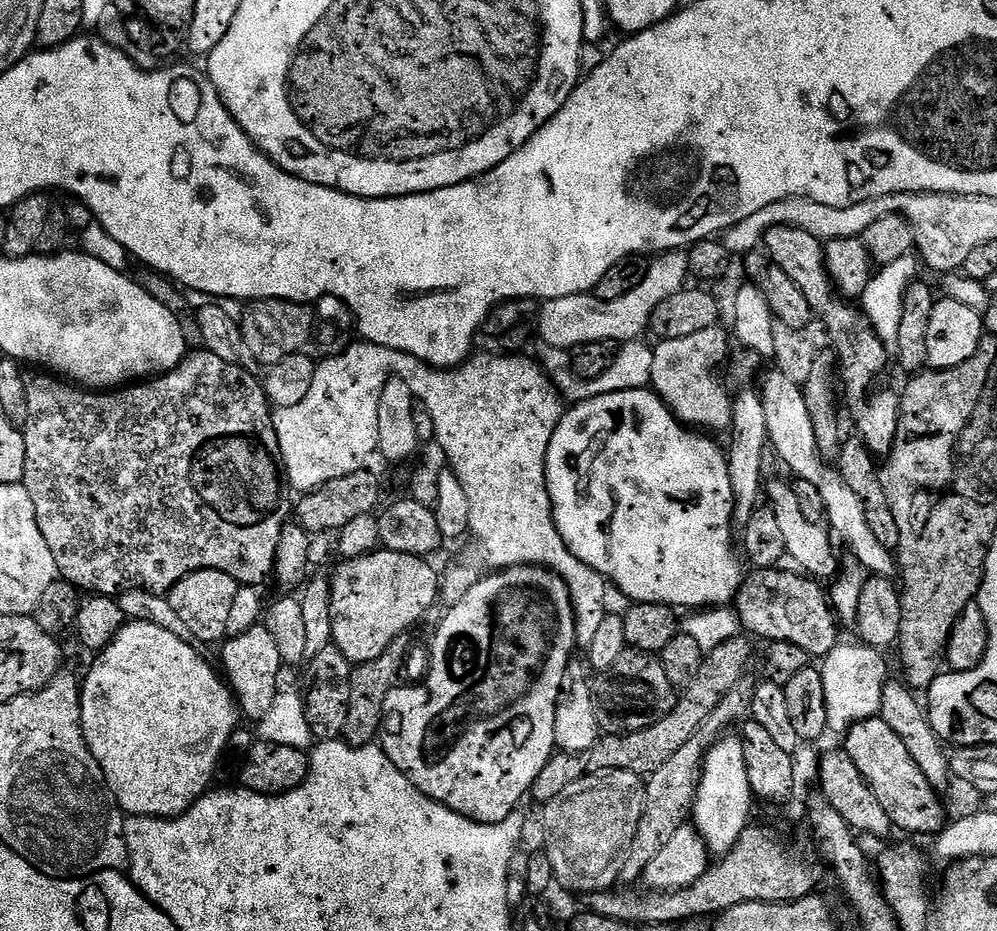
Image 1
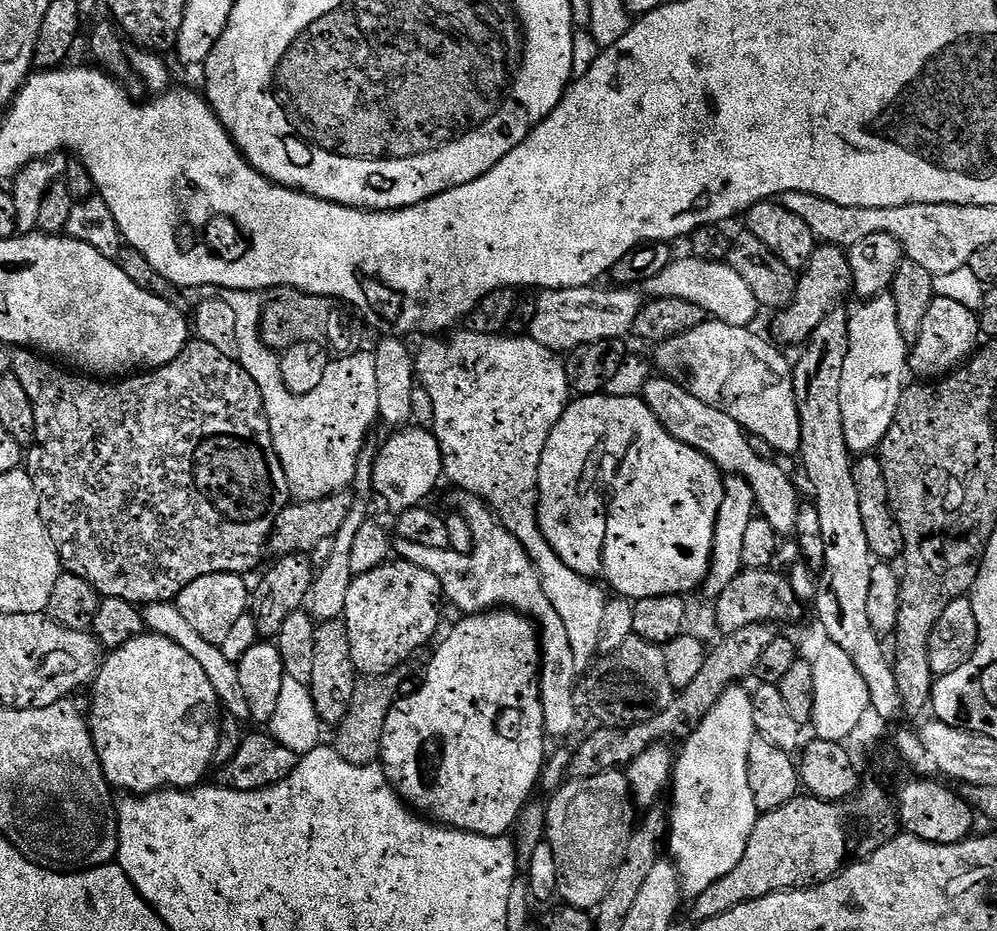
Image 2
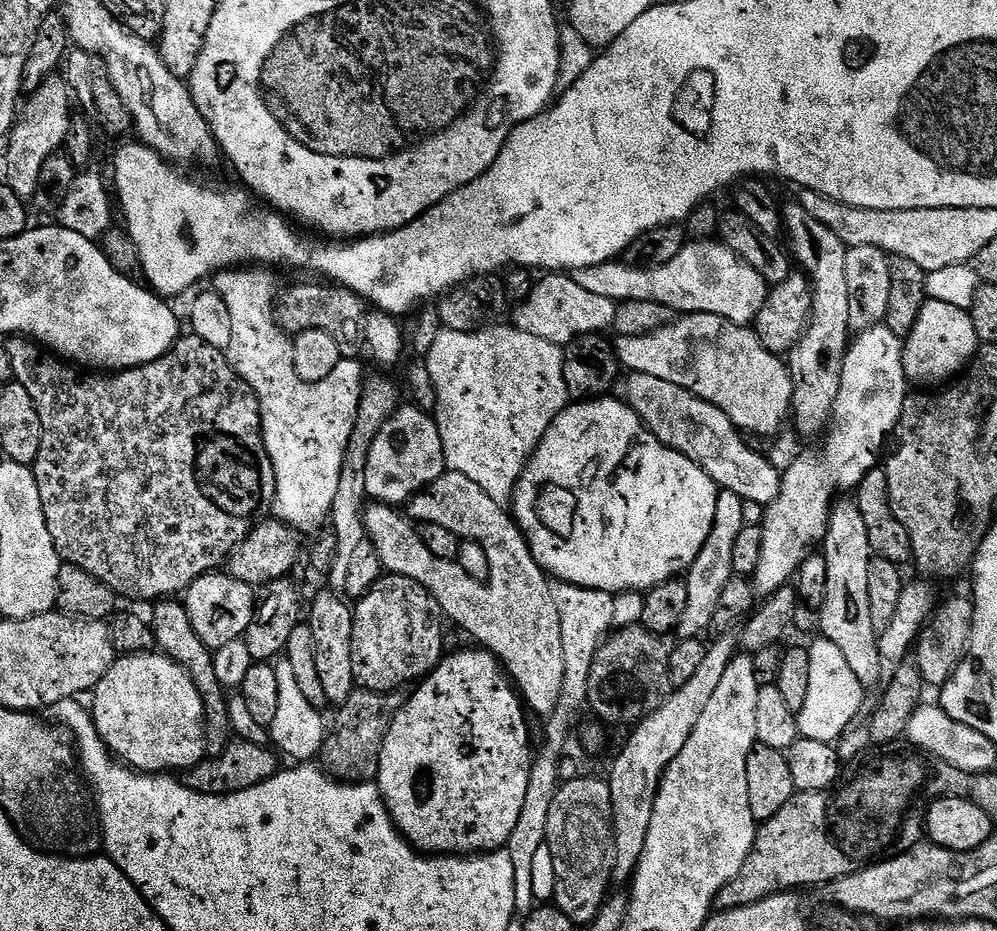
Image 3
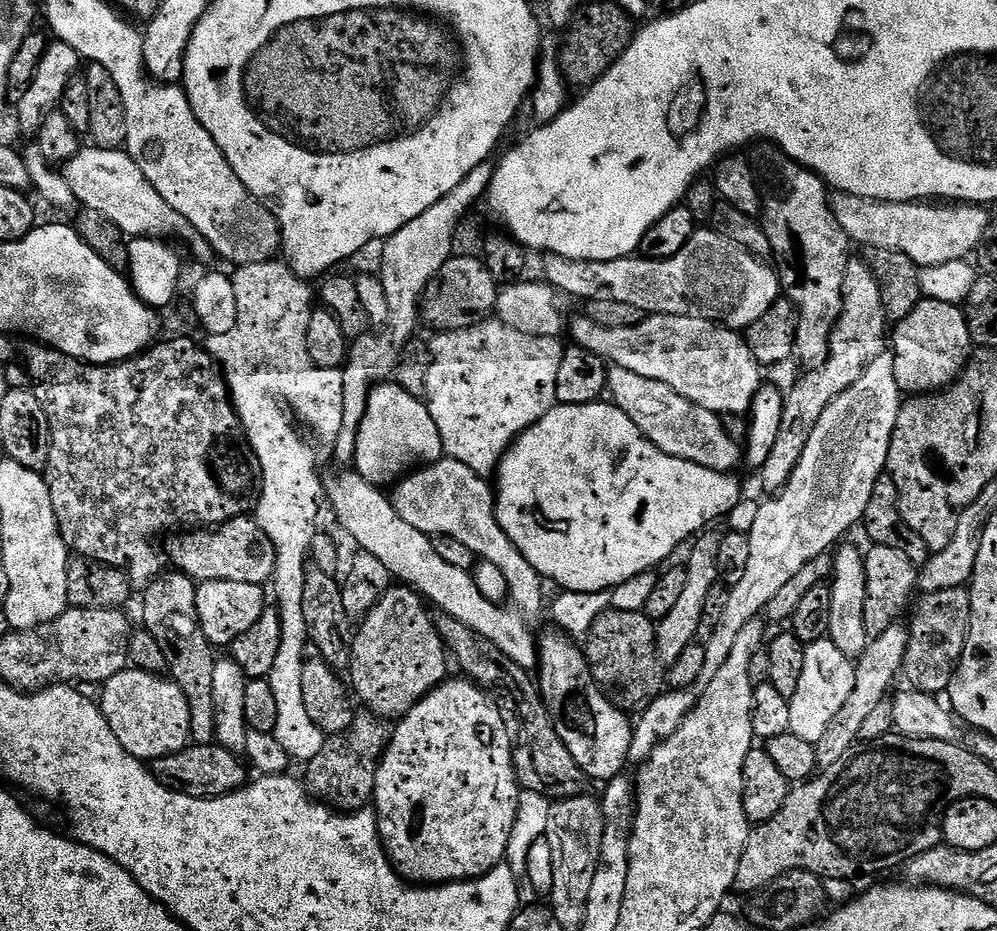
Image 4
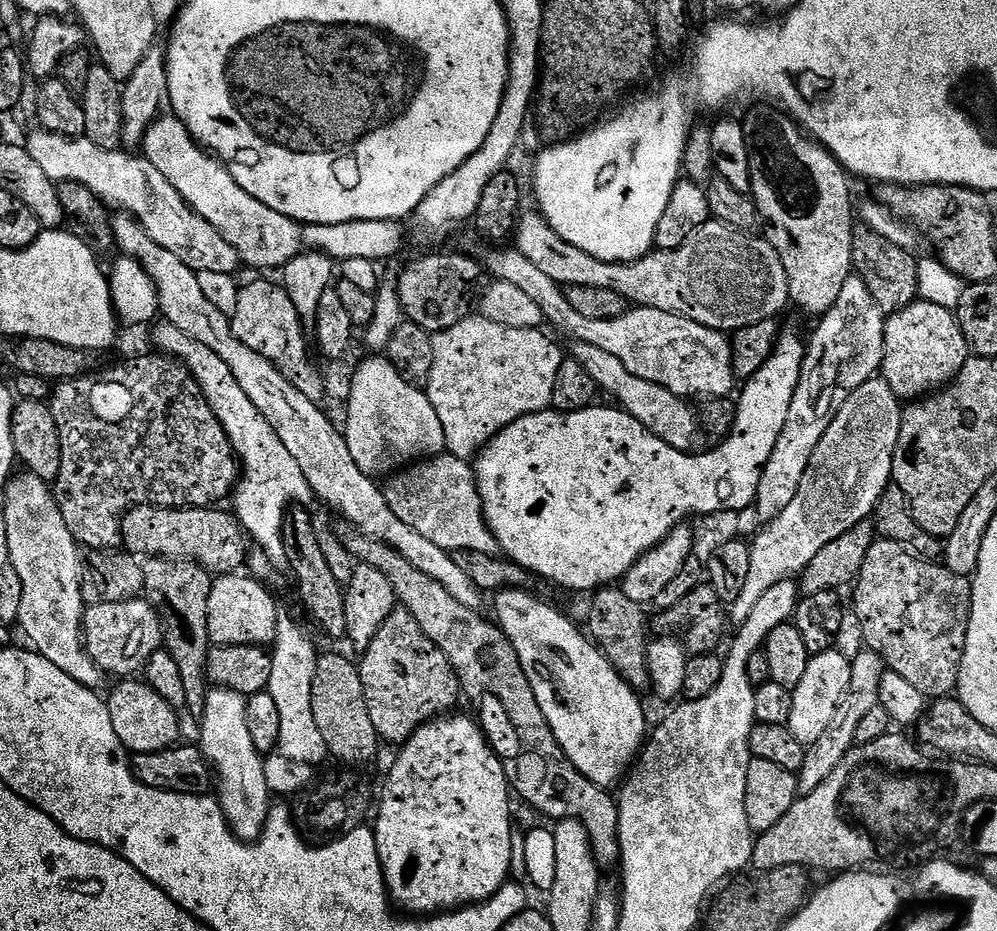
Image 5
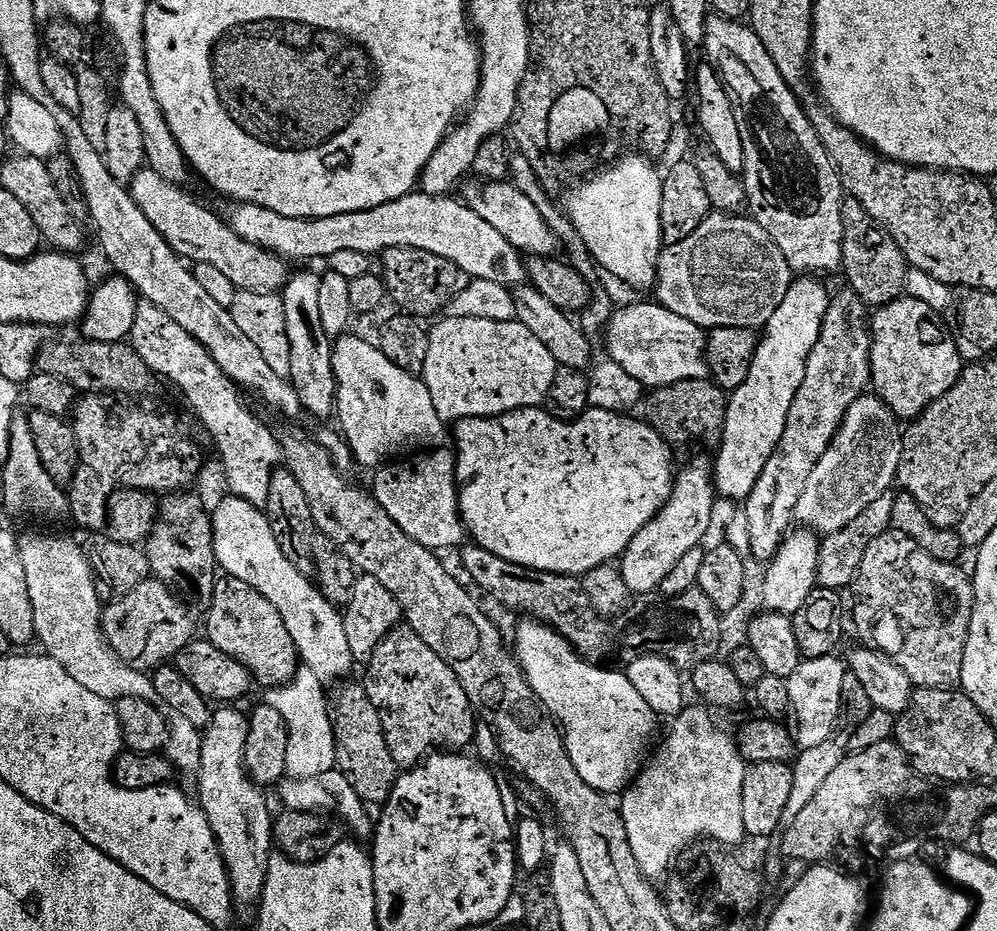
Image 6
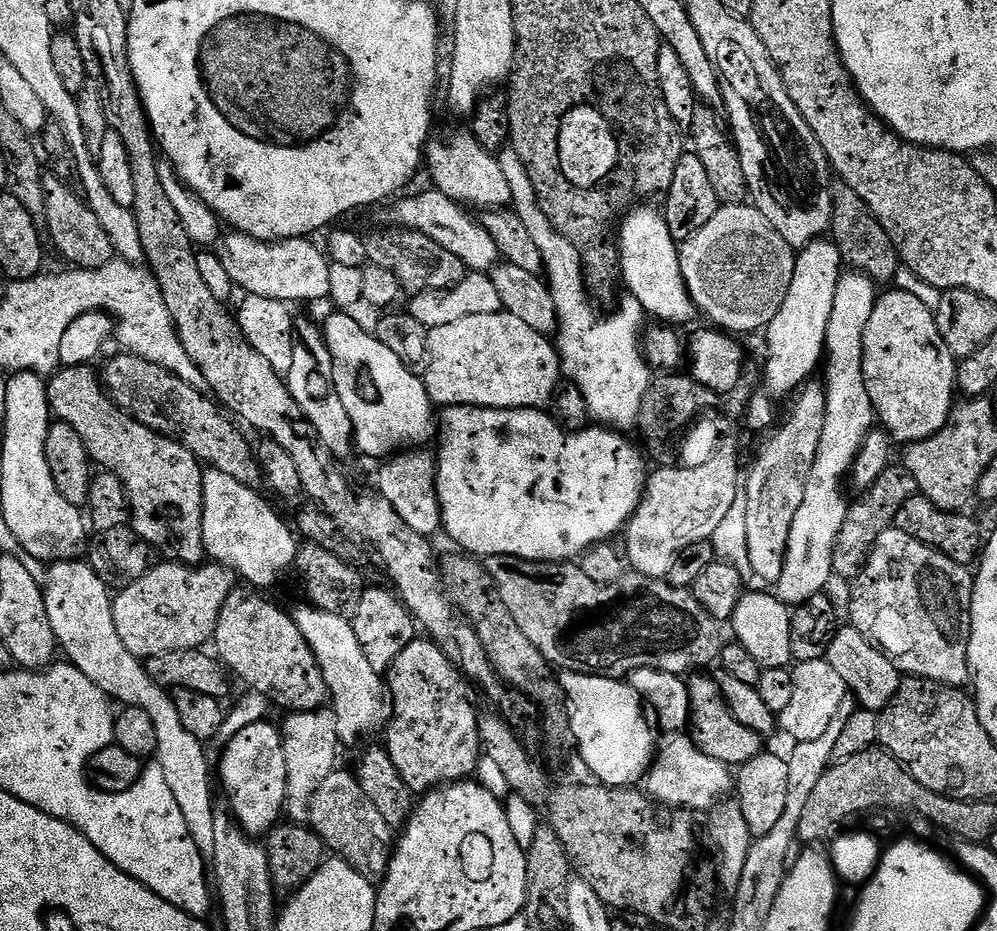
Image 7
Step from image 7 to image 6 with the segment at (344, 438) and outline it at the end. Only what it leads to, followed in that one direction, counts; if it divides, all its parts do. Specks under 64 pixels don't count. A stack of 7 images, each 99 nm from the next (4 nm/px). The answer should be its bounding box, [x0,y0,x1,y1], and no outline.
[282,275,336,416]

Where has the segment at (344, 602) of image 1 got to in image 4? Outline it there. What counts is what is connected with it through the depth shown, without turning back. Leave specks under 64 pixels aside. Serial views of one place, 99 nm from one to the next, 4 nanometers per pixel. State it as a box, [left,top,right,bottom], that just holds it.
[350,586,450,718]

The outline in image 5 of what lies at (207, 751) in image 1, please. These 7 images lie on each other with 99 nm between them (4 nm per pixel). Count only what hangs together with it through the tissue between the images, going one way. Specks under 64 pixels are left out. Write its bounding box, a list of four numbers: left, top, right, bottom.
[106,678,182,753]

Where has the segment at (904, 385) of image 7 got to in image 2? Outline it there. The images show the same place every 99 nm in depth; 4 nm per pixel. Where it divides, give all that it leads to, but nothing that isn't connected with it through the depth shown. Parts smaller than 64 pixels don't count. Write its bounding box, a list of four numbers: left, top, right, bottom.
[908,296,981,382]

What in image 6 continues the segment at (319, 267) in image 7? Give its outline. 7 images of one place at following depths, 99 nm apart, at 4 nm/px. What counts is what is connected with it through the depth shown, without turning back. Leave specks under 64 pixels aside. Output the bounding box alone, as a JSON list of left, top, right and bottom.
[130,166,290,293]

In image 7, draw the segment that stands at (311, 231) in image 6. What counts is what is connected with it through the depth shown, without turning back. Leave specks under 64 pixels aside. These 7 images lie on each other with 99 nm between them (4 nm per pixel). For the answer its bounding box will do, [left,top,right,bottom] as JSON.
[392,190,501,273]

